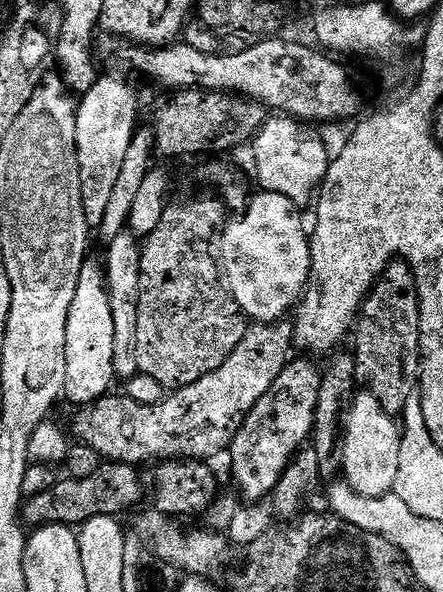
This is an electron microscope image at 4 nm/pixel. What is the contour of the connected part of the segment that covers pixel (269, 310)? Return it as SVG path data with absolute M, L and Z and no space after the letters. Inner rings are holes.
M264 192L257 194L255 199L252 197L246 203L247 214L241 215L236 222L226 223L222 231L223 239L221 234L217 242L217 262L221 267L226 289L240 311L252 323L274 324L286 319L303 301L307 283L311 281L311 243L308 231L303 231L303 218L299 215L302 213L294 203L283 195Z

